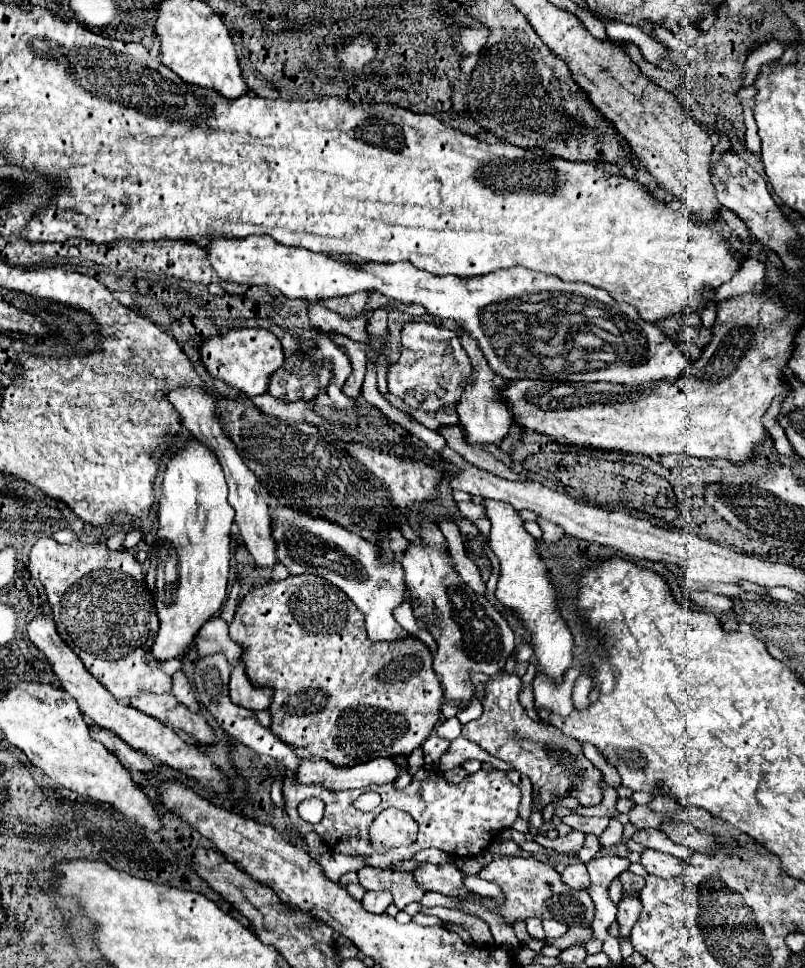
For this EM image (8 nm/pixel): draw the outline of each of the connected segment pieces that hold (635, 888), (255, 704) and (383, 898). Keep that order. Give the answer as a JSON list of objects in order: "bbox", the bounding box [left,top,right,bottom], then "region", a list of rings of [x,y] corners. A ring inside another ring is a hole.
[{"bbox":[618,872,646,896],"region":[[[622,872],[622,874],[618,876],[618,880],[622,882],[622,894],[634,894],[634,896],[636,896],[636,892],[640,892],[642,886],[646,884],[646,882],[644,882],[644,876],[636,876],[636,874],[632,874],[632,872]]]},{"bbox":[230,664,272,710],"region":[[[238,664],[232,668],[230,676],[230,698],[248,710],[268,710],[272,702],[272,690],[254,686],[246,676],[244,666]]]},{"bbox":[362,892,392,914],"region":[[[366,892],[362,898],[362,906],[372,914],[384,914],[390,904],[392,904],[390,892]]]}]

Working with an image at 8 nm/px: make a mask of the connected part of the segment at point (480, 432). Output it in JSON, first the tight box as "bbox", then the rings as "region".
{"bbox":[458,328,512,444],"region":[[[458,328],[458,336],[460,336],[462,348],[466,350],[470,364],[472,364],[470,382],[462,382],[462,398],[458,404],[458,416],[460,416],[460,424],[466,432],[466,440],[470,444],[500,444],[508,436],[508,426],[510,426],[512,418],[506,408],[506,402],[500,398],[498,388],[494,388],[496,374],[488,366],[478,342],[462,328]]]}

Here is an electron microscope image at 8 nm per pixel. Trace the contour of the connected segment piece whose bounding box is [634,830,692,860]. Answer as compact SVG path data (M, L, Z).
M636 830L634 832L634 842L644 844L646 848L654 848L654 850L672 854L672 856L676 856L680 860L690 860L692 858L692 850L690 848L684 848L684 846L672 842L670 838L666 838L658 830Z

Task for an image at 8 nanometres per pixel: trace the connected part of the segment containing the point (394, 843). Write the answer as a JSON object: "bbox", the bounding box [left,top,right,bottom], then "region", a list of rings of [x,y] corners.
{"bbox":[370,808,416,852],"region":[[[398,808],[382,810],[370,826],[370,842],[376,852],[392,850],[398,846],[410,846],[416,842],[416,834],[416,820]]]}

